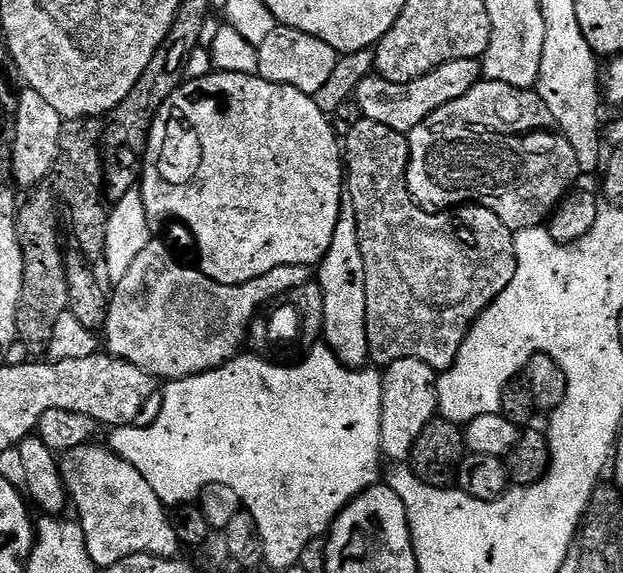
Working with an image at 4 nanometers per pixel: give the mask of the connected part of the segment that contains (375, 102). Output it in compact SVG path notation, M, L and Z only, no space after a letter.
M456 63L441 64L441 68L433 68L425 76L413 80L409 84L393 84L389 80L378 76L367 77L360 82L360 86L353 91L353 98L359 105L359 114L369 120L377 120L377 124L389 124L399 134L407 134L421 120L425 120L437 108L449 104L457 93L455 87Z

